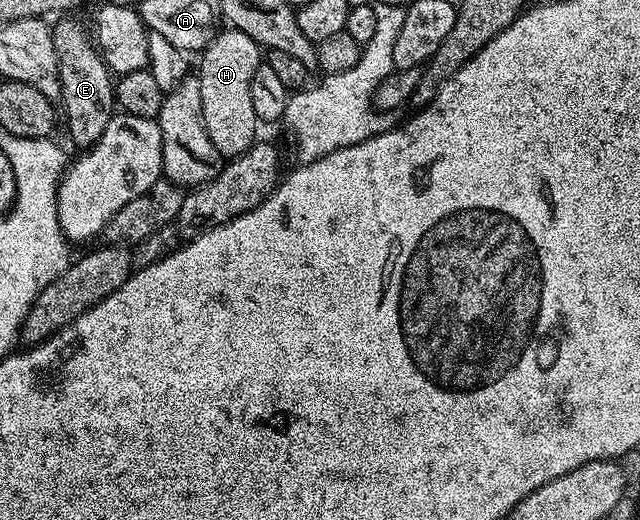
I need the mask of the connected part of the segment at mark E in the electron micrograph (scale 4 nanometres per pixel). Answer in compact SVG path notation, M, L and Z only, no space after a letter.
M61 20L52 25L51 42L59 62L59 108L63 113L63 128L78 144L78 149L88 150L99 142L107 122L115 114L115 80L103 62L90 31L77 20Z

